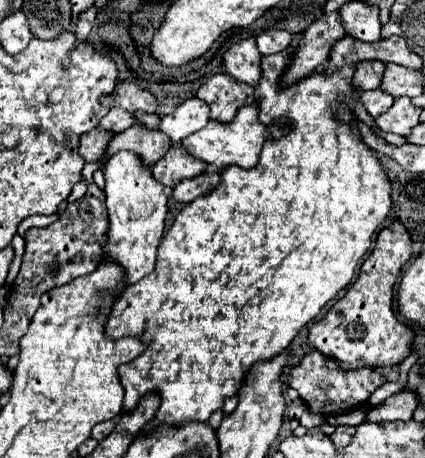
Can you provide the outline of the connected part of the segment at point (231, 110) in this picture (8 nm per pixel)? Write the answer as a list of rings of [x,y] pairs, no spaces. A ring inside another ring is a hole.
[[[216,74],[206,84],[200,86],[196,96],[208,102],[212,114],[210,118],[220,122],[230,122],[238,108],[254,102],[254,86],[240,84],[228,74]]]

